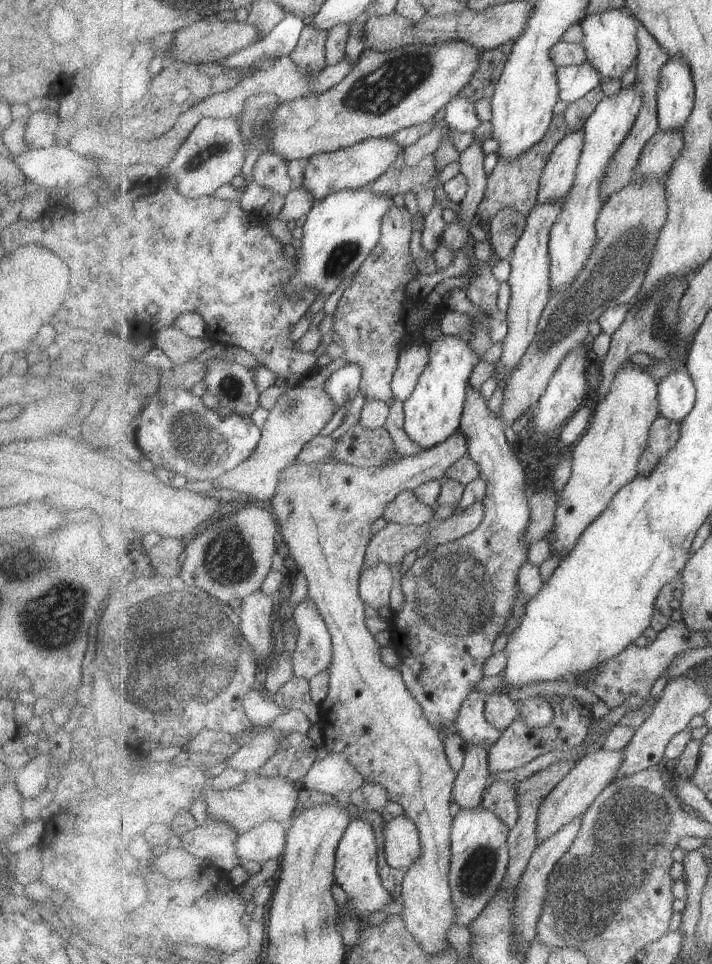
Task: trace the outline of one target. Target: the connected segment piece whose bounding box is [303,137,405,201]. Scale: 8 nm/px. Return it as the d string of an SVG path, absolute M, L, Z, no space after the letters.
M392 137L367 139L355 146L342 148L331 154L318 154L309 159L304 170L303 185L313 194L315 201L325 200L333 192L370 186L393 167L405 148Z

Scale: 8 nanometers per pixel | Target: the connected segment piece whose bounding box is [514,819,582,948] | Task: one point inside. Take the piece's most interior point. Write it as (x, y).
(530, 899)

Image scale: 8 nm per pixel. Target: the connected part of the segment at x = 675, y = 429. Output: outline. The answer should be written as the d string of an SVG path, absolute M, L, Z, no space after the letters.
M661 415L655 420L651 428L650 447L647 448L642 459L639 460L638 470L641 475L651 474L661 460L673 450L674 445L680 439L681 424Z

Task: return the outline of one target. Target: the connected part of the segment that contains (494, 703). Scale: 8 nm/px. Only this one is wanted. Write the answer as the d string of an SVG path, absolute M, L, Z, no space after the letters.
M494 691L486 697L485 716L487 722L505 732L519 718L519 701L513 693Z

